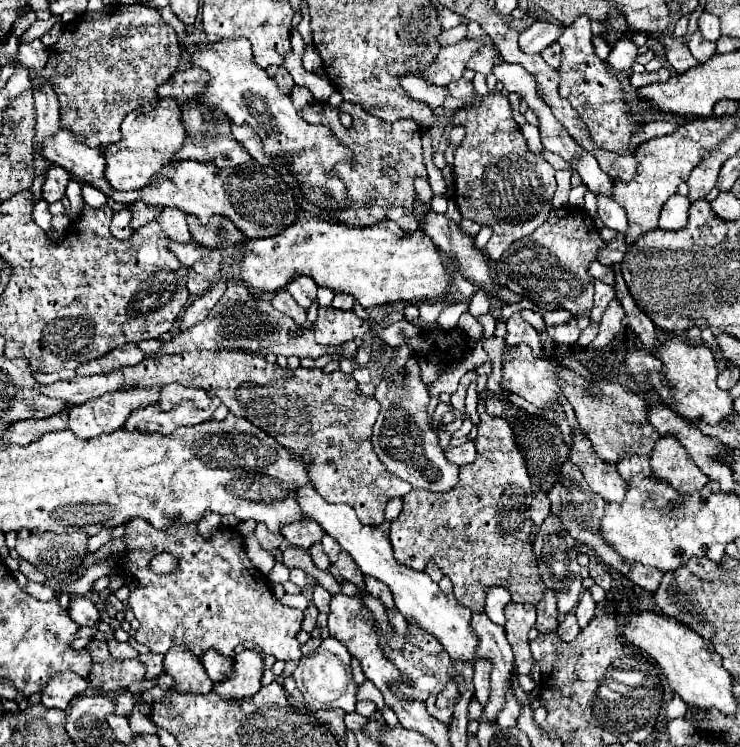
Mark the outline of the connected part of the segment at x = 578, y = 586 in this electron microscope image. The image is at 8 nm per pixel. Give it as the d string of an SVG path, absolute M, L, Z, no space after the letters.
M550 514L536 540L534 540L534 552L536 552L536 558L538 558L538 568L540 568L540 576L546 584L548 590L554 590L556 592L556 598L558 598L558 612L560 614L568 614L576 608L578 600L580 600L580 592L582 592L582 576L580 576L580 566L576 562L576 556L578 556L578 542L566 534L560 526L560 520Z

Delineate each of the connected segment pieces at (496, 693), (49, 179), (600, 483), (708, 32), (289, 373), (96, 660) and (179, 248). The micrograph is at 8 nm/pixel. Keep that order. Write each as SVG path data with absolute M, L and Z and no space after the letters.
M472 612L472 622L470 622L474 634L478 634L478 658L486 658L492 664L490 672L490 682L492 682L492 692L488 706L482 712L482 722L492 722L496 728L496 714L504 706L504 686L508 684L514 668L514 654L510 650L510 644L506 640L504 628L494 624L484 612Z
M52 166L46 174L46 182L42 186L42 198L52 204L56 200L62 200L64 192L66 192L66 184L70 180L70 174L58 166Z
M574 430L572 434L570 460L582 470L588 486L596 494L600 494L606 502L622 502L626 482L618 474L616 466L606 466L606 462L598 458L596 450L590 446L590 440L580 430Z
M702 12L700 20L698 20L698 28L706 36L706 40L710 40L710 42L720 40L720 22L718 22L718 18L714 14Z
M214 350L214 352L186 352L176 356L152 356L142 360L138 366L128 366L110 374L100 376L74 376L70 380L60 380L54 384L42 386L42 394L48 398L64 400L68 406L80 406L82 402L88 402L90 398L102 396L106 392L114 392L118 388L150 388L150 386L166 386L166 384L184 384L184 386L200 386L206 392L218 396L222 404L234 414L250 420L254 426L270 434L276 442L286 446L292 454L298 454L306 458L310 482L318 490L318 494L326 502L344 502L350 504L360 522L370 526L380 526L384 522L384 508L386 502L392 496L406 496L412 486L398 476L390 474L382 462L378 462L378 456L372 448L372 426L376 422L376 416L380 412L380 404L376 398L364 396L358 390L358 382L352 378L352 374L344 374L342 370L334 370L332 374L324 374L318 368L282 368L278 364L266 362L260 354L248 354L242 350Z
M92 638L86 646L92 656L92 672L90 682L98 692L116 694L126 690L130 684L144 680L146 666L140 660L116 660L108 652L106 640Z
M168 240L168 246L176 254L176 258L182 262L182 266L186 266L186 268L190 268L196 260L200 260L202 256L206 256L210 252L208 248L198 248L198 246L184 244L184 242L174 242L174 240Z

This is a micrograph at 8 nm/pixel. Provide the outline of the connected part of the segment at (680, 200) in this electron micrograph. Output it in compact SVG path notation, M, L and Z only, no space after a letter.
M674 194L666 200L666 204L662 206L660 212L660 228L662 230L682 230L688 222L688 208L690 208L690 200Z

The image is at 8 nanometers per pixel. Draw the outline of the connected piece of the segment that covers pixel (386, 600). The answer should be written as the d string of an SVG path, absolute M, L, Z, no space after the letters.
M366 576L366 578L364 578L364 584L366 584L368 594L372 594L372 596L380 598L380 600L382 600L382 604L384 604L386 608L394 608L394 600L392 600L390 588L388 588L386 584L382 584L382 582L378 582L376 578L370 578L370 576Z

